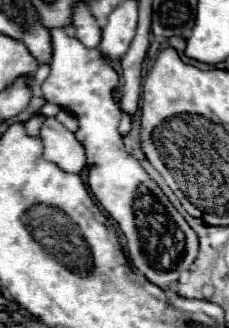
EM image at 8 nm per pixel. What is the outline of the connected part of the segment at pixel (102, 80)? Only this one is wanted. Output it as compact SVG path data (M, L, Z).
M51 28L51 74L41 84L47 102L55 102L79 120L75 138L83 144L87 156L87 188L99 206L119 224L127 238L127 250L133 266L153 284L167 288L179 280L181 266L191 266L197 258L199 236L175 210L163 190L151 180L135 156L131 156L117 130L121 110L113 102L113 88L119 84L117 72L101 58L97 48L85 48L77 38L69 38L63 28Z

